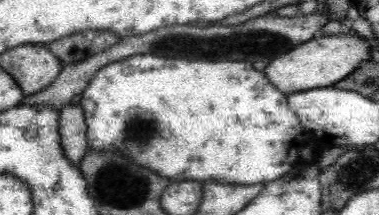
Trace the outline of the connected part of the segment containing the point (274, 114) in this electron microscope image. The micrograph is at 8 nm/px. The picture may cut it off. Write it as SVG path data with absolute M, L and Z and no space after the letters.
M135 54L101 68L83 92L81 104L91 150L117 150L135 164L145 160L151 170L171 180L257 184L275 182L299 164L299 148L309 132L287 104L287 94L269 82L251 64L169 60L163 56Z

